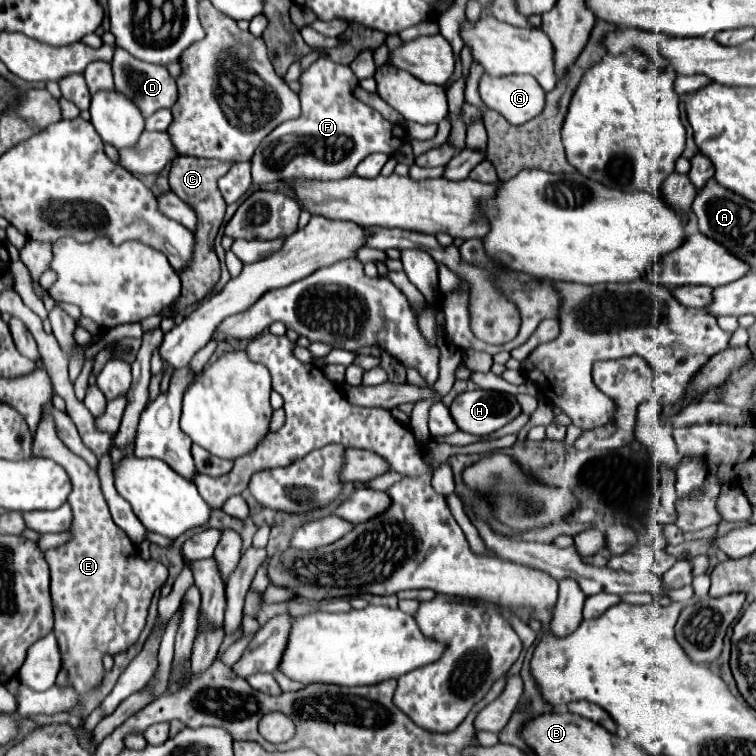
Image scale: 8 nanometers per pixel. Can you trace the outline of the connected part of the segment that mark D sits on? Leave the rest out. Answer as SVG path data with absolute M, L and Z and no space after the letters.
M116 47L114 59L112 59L112 73L114 73L116 91L120 91L122 95L128 95L128 99L132 99L132 103L136 103L136 107L140 107L140 113L144 115L144 119L148 115L156 113L158 109L172 107L178 99L176 81L168 73L166 67L160 67L160 65L154 65L154 63L144 63L140 59L128 55L128 51L124 51L120 47Z

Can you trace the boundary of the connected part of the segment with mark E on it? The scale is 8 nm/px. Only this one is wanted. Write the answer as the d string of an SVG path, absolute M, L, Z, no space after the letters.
M50 413L42 419L34 433L34 455L56 461L72 479L68 503L72 507L72 539L60 547L48 549L44 559L50 567L50 595L54 607L54 635L62 653L62 669L76 691L90 693L102 685L104 655L124 653L132 647L144 629L148 605L156 589L168 577L168 569L148 559L144 561L138 547L112 521L98 473L74 455L58 437Z

